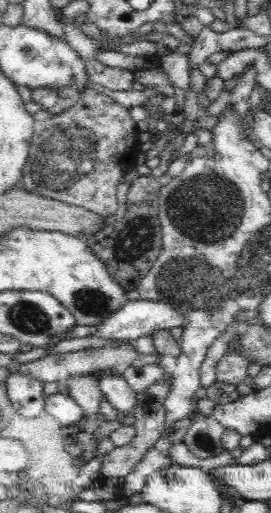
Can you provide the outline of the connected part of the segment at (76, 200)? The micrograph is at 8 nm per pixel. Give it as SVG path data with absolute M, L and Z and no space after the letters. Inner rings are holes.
M89 87L80 93L79 101L69 109L63 110L63 113L54 114L42 109L32 116L34 134L21 177L24 189L41 197L75 205L102 218L113 216L119 208L115 196L117 185L132 169L139 153L139 131L129 115L129 109L115 102L110 96Z

